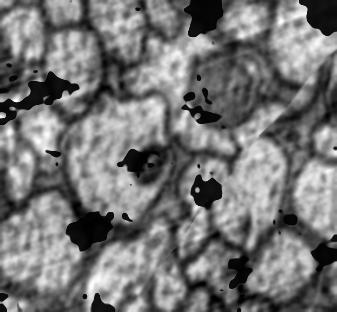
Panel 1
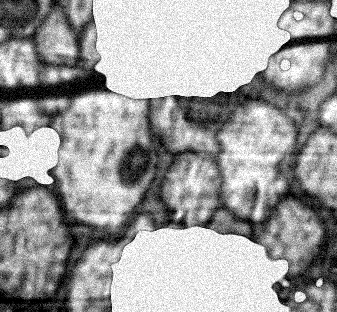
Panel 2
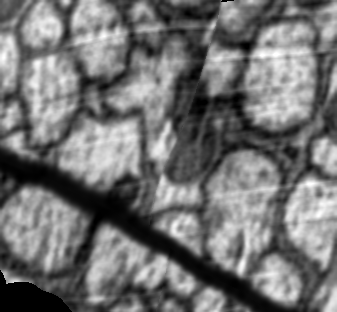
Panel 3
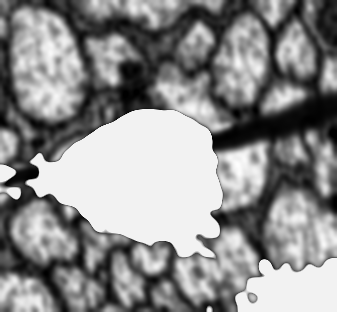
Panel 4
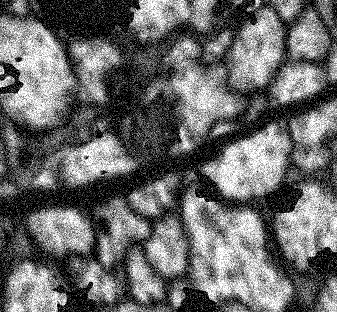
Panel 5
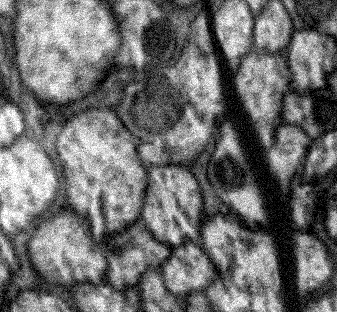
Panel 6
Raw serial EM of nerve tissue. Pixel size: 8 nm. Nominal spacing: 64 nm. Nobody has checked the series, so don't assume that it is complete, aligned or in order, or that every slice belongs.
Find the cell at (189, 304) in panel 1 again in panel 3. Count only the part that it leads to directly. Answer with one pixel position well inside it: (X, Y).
(207, 306)

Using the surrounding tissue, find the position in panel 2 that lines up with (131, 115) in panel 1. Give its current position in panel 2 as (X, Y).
(113, 107)

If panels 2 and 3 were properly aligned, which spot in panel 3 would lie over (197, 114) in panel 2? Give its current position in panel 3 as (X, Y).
(181, 171)

